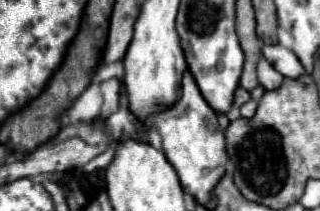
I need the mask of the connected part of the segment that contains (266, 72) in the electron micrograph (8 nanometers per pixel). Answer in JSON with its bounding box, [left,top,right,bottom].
[257,57,283,91]

